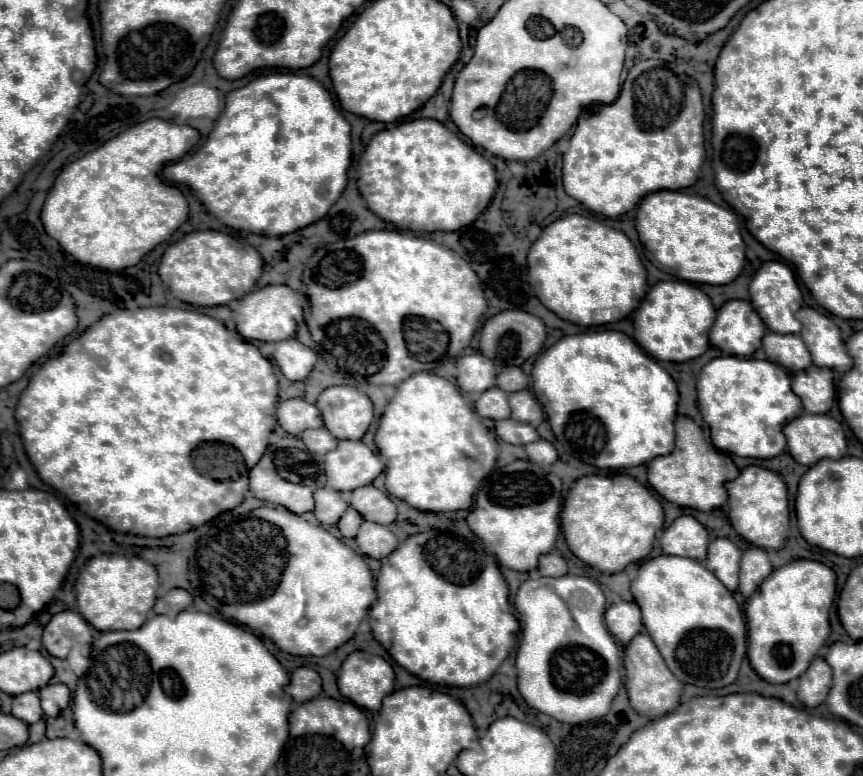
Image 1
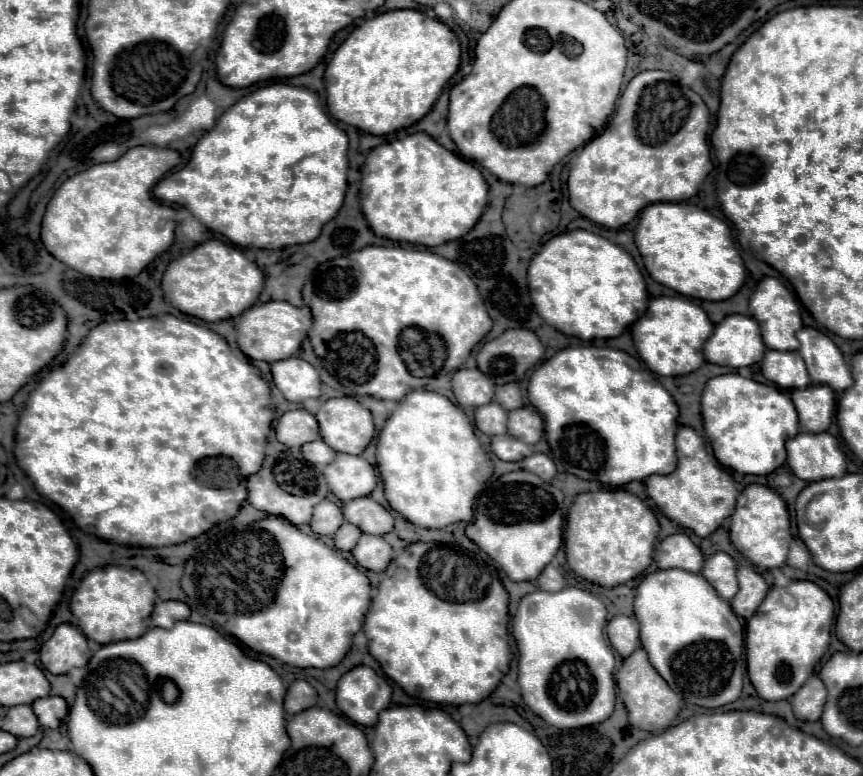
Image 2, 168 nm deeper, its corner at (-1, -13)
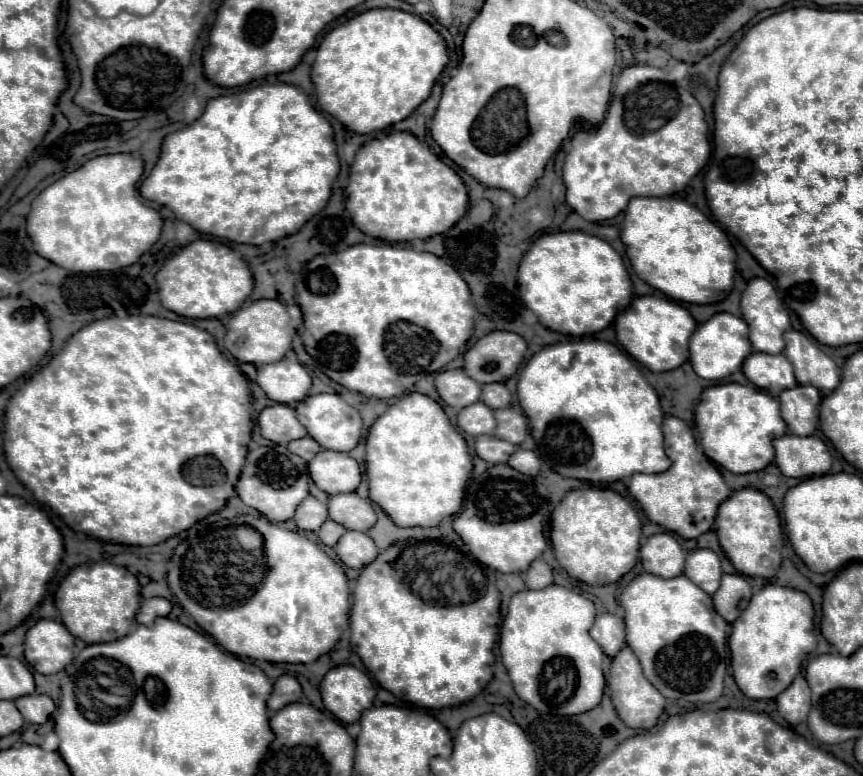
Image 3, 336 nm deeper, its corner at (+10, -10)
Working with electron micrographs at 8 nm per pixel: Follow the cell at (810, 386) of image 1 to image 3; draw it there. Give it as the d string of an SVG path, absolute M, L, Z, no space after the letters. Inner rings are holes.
M796 385L780 393L782 419L786 421L790 433L794 435L812 435L818 425L818 405L820 391L812 385Z

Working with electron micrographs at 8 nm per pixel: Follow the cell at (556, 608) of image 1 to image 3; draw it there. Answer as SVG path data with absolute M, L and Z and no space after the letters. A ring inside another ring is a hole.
M550 585L540 591L520 591L512 595L508 603L508 615L500 629L500 655L502 663L512 679L516 695L532 705L540 713L554 715L580 715L594 709L604 693L604 675L602 675L602 647L590 637L590 627L594 623L596 609L594 603L580 593Z

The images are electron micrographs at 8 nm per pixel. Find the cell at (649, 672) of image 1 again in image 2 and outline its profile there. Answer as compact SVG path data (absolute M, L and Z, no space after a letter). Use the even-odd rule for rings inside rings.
M643 648L635 650L629 658L625 658L615 680L617 680L619 692L623 696L625 708L629 712L631 726L635 726L639 730L647 730L647 732L661 732L673 724L673 720L677 718L677 714L681 710L683 700L677 692L669 690L667 682L655 672L655 668L649 664L649 658Z

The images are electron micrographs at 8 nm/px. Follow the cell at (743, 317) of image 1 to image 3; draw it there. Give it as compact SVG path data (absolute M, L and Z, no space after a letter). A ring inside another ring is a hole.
M716 313L708 321L704 321L694 335L690 337L690 363L694 371L710 381L720 381L740 369L746 355L752 353L750 339L748 339L748 327L742 317L736 317L732 313Z

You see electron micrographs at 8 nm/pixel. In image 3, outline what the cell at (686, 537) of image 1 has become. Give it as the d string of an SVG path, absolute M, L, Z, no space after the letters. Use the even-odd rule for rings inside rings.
M656 533L648 537L640 547L640 561L648 573L668 579L682 575L686 551L670 533Z

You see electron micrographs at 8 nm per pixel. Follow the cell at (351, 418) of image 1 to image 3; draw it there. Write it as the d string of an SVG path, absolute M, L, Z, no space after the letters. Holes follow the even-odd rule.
M310 395L306 397L302 403L298 403L296 407L298 411L298 419L300 423L306 427L308 435L314 437L324 449L332 449L332 451L352 451L362 435L362 419L360 413L348 405L340 395Z

